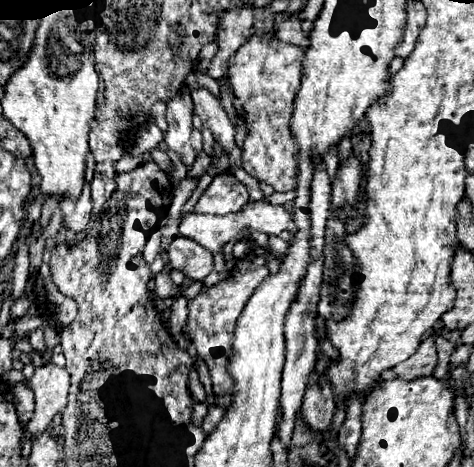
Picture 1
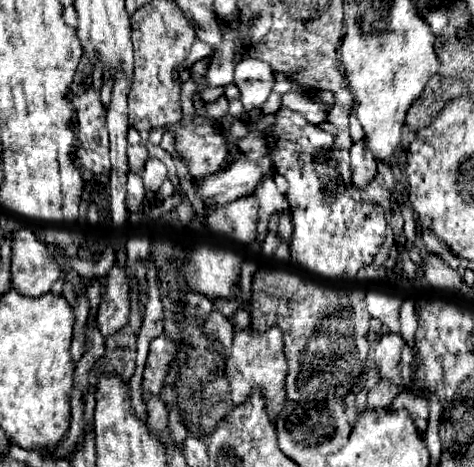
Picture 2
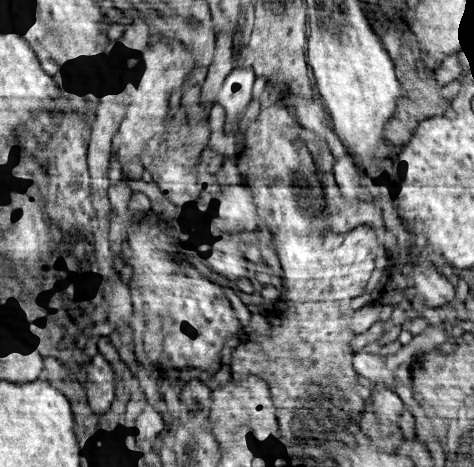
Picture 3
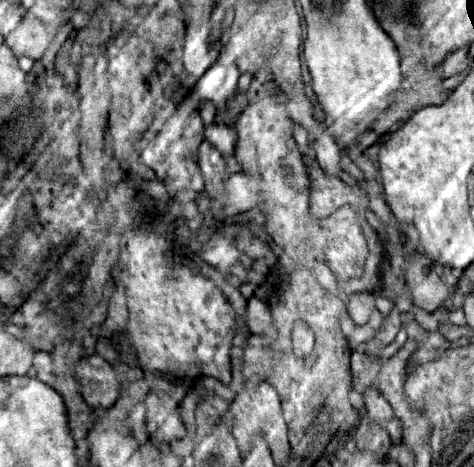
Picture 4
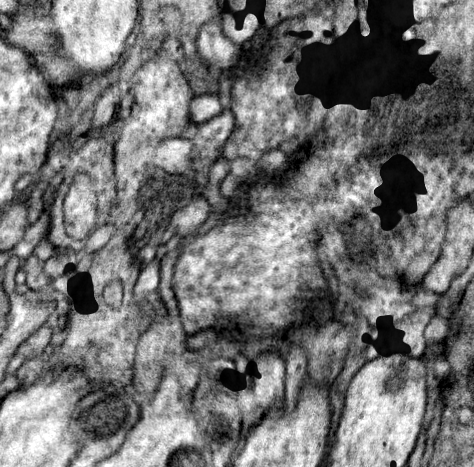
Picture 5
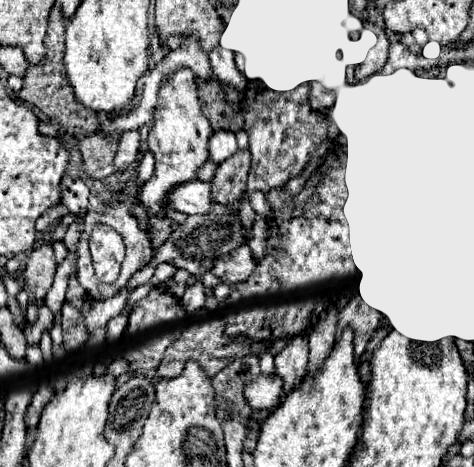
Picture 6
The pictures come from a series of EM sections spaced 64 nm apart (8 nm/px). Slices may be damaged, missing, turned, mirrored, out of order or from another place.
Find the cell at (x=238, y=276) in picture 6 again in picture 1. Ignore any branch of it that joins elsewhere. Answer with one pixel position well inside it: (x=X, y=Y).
(x=187, y=255)

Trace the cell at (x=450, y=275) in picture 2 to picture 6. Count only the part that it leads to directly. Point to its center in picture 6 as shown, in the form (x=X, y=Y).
(x=41, y=271)

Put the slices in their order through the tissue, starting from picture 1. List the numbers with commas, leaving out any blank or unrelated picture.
1, 2, 3, 4, 5, 6

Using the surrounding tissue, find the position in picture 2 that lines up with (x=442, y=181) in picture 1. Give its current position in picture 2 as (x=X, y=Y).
(x=14, y=123)

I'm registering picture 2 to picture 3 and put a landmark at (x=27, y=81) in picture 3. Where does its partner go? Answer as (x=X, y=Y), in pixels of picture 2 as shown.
(x=54, y=37)

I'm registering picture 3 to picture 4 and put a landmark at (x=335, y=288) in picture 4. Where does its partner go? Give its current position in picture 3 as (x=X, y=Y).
(x=337, y=312)

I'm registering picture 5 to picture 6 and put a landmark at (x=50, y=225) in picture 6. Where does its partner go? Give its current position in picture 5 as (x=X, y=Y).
(x=31, y=185)

